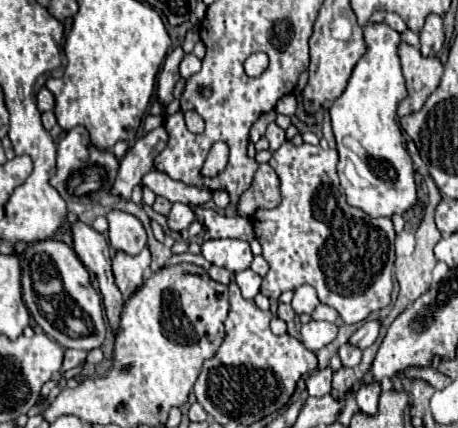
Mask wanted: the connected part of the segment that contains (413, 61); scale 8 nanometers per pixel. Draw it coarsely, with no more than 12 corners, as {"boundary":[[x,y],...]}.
{"boundary":[[404,42],[398,56],[408,88],[398,118],[418,112],[438,88],[442,64]]}

